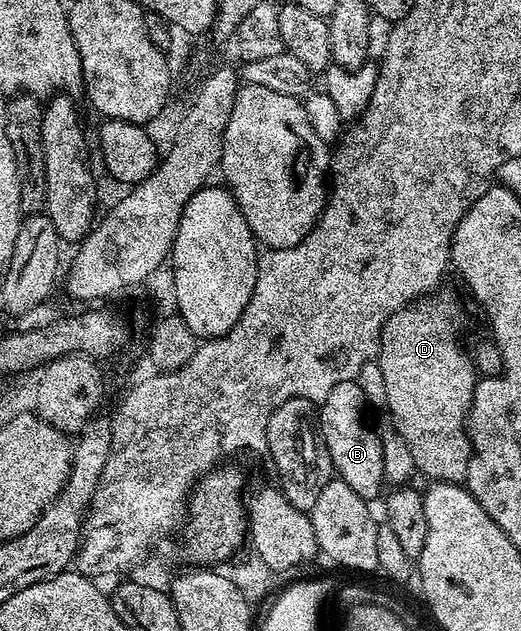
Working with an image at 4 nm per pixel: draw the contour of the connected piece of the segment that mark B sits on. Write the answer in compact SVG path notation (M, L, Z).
M357 380L342 381L330 389L330 393L324 402L318 407L318 426L324 435L324 444L332 458L333 472L358 497L369 501L380 490L383 492L386 482L383 473L383 449L381 432L372 428L368 415L364 412L364 391Z

